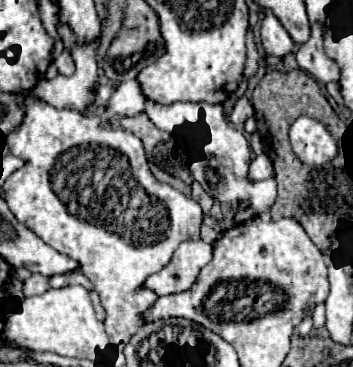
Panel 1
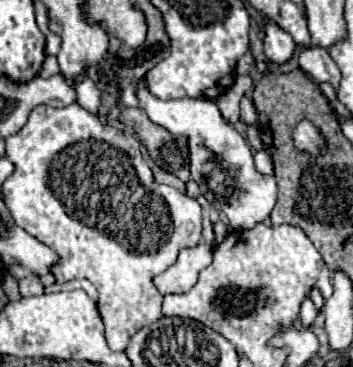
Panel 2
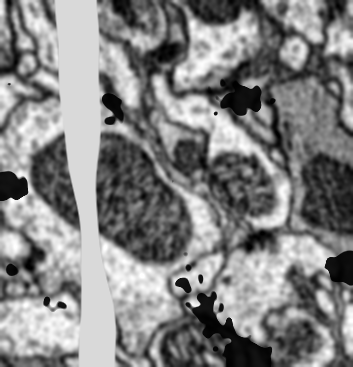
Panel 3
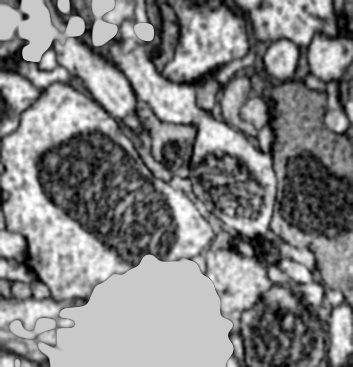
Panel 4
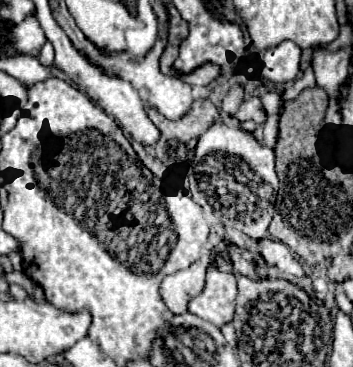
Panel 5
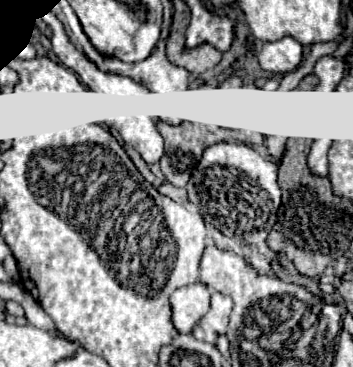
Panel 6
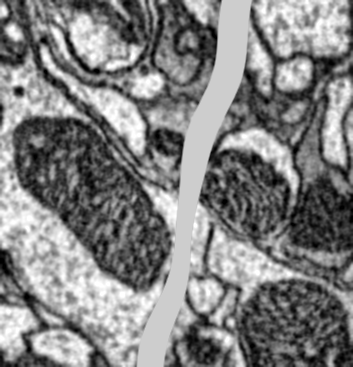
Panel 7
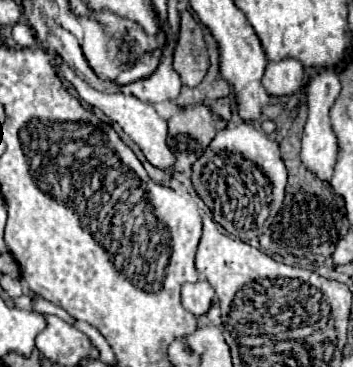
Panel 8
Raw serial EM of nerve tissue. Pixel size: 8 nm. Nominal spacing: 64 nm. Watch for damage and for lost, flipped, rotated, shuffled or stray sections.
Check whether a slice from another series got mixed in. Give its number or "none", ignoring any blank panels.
none

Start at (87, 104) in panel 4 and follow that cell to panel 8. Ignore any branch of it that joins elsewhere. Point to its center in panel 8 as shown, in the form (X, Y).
(94, 246)

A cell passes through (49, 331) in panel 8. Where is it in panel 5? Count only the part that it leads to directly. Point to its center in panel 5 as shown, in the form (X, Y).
(94, 366)

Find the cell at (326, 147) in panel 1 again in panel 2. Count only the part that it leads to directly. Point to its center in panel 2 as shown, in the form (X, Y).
(308, 138)

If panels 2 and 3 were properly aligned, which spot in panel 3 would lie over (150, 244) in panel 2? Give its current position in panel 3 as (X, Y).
(164, 245)

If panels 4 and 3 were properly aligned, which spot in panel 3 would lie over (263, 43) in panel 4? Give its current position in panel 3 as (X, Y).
(276, 43)

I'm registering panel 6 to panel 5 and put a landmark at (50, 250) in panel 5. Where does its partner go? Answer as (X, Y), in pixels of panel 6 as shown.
(50, 261)

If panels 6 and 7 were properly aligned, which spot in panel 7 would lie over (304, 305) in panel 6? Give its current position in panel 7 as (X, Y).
(320, 300)

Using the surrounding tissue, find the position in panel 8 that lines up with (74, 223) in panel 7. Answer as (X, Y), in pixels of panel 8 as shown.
(87, 226)

